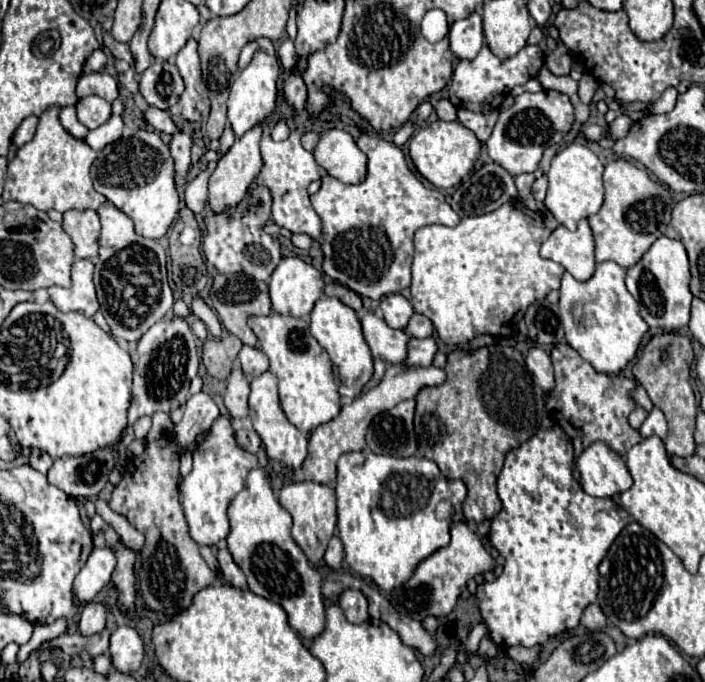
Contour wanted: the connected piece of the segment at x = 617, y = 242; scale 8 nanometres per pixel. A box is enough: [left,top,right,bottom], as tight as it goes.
[589,158,673,268]

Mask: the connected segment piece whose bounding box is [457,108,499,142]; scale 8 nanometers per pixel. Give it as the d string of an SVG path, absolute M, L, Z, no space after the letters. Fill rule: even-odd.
M461 108L457 116L459 116L459 122L461 122L463 126L467 126L469 130L473 130L475 136L477 136L481 142L485 142L485 140L489 138L489 134L491 134L495 122L497 122L499 112L493 110L493 112L489 112L489 114L475 114L475 112L469 112L469 110Z

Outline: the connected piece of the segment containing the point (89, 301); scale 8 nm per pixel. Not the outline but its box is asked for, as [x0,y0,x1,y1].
[49,258,99,318]

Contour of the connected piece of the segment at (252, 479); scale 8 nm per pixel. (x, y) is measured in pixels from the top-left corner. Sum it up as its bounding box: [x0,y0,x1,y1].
[229,466,325,640]

